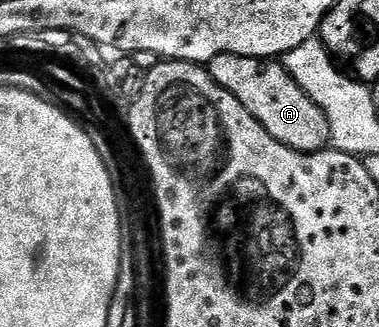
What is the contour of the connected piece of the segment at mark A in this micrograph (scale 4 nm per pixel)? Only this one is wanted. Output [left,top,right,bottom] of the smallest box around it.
[210,55,331,151]

